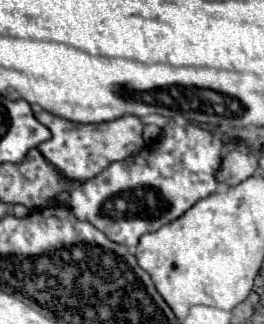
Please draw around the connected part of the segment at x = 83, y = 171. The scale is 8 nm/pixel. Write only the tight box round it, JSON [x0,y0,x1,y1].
[34,105,144,183]

